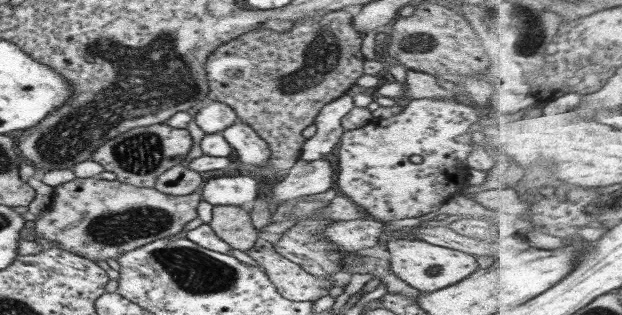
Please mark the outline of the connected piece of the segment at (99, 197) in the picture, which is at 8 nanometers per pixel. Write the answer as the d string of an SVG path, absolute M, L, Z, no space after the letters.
M96 176L75 177L69 182L52 187L50 200L42 216L35 217L35 222L29 227L31 237L43 243L59 243L59 249L95 262L96 260L107 260L107 258L116 259L119 255L145 244L177 236L187 226L187 223L197 218L196 209L201 196L197 193L173 196L159 192L154 187L136 187L119 182L117 179L109 181Z

